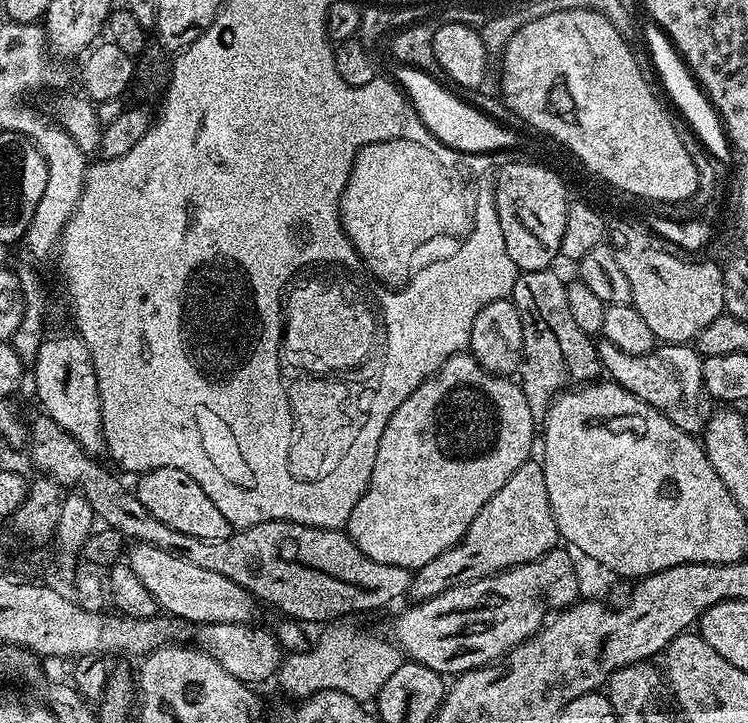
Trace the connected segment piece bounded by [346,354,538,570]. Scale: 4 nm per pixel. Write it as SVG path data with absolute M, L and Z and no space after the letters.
M471 354L451 356L434 375L422 382L422 386L418 386L418 390L414 390L414 394L410 394L410 398L406 398L406 402L402 402L402 406L398 406L398 410L394 410L394 414L390 414L390 422L386 422L386 430L382 430L382 438L378 441L378 455L374 458L374 470L370 470L370 482L362 498L358 498L358 506L350 510L346 525L348 537L354 546L358 546L358 550L362 550L362 554L366 554L366 558L374 558L374 562L409 570L426 566L426 562L438 558L438 554L450 550L460 541L470 522L474 522L478 510L482 510L482 506L486 506L486 502L490 502L490 498L494 498L494 494L506 485L510 476L530 459L533 455L532 439L538 436L538 426L534 423L530 402L526 402L526 394L515 379L487 372Z

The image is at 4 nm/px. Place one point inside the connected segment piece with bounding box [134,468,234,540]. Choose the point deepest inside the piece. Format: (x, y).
(173, 497)

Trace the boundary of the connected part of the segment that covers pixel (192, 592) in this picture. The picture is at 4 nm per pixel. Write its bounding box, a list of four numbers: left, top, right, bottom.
[126,543,257,626]

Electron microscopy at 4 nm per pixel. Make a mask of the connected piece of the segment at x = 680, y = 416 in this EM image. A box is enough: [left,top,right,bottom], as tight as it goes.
[596,339,714,433]

